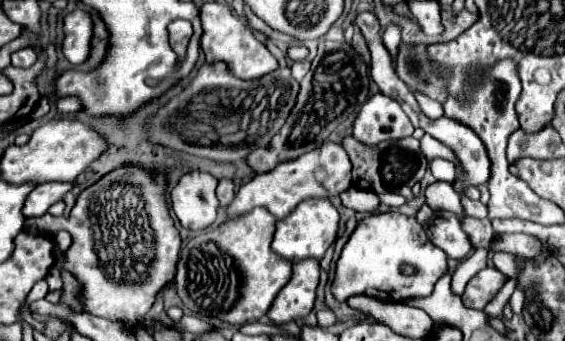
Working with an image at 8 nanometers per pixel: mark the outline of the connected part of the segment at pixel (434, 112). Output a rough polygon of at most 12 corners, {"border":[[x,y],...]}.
{"border":[[413,92],[429,118],[443,116],[439,102]]}

